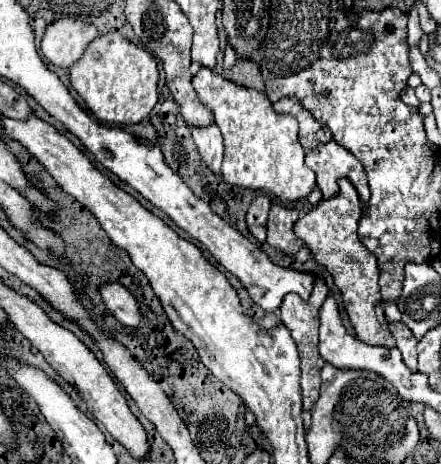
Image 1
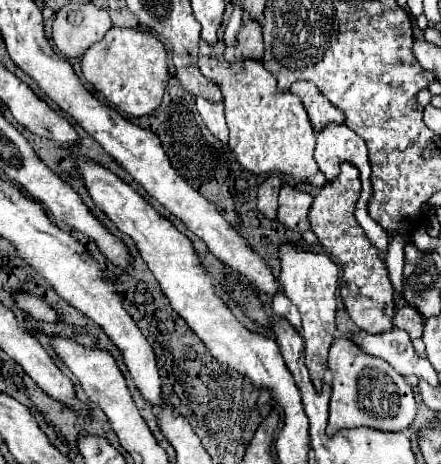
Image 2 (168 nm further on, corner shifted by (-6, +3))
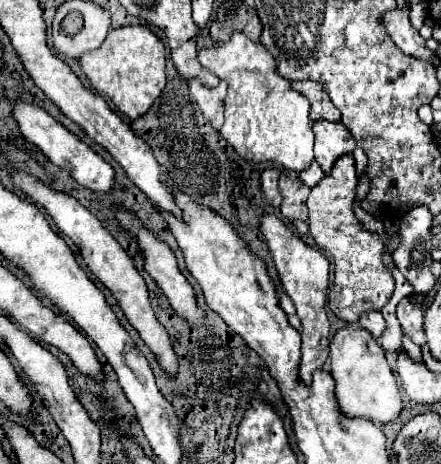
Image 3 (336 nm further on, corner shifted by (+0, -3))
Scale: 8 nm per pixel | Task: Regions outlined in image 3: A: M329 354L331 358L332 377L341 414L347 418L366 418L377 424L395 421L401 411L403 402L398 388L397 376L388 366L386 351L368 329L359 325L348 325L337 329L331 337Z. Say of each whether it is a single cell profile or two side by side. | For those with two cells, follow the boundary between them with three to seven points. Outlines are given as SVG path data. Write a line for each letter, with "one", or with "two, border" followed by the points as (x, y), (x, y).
A: one

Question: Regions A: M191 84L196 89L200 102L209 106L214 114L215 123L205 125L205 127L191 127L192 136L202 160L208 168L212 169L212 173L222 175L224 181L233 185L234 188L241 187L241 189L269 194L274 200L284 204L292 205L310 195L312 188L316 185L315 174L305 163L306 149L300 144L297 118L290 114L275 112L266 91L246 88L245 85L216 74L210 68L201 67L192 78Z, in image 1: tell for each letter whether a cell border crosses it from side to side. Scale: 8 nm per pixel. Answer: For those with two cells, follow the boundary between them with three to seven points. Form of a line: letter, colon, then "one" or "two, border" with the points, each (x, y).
A: two, border (214, 123), (220, 130), (224, 148), (220, 164), (221, 174)

